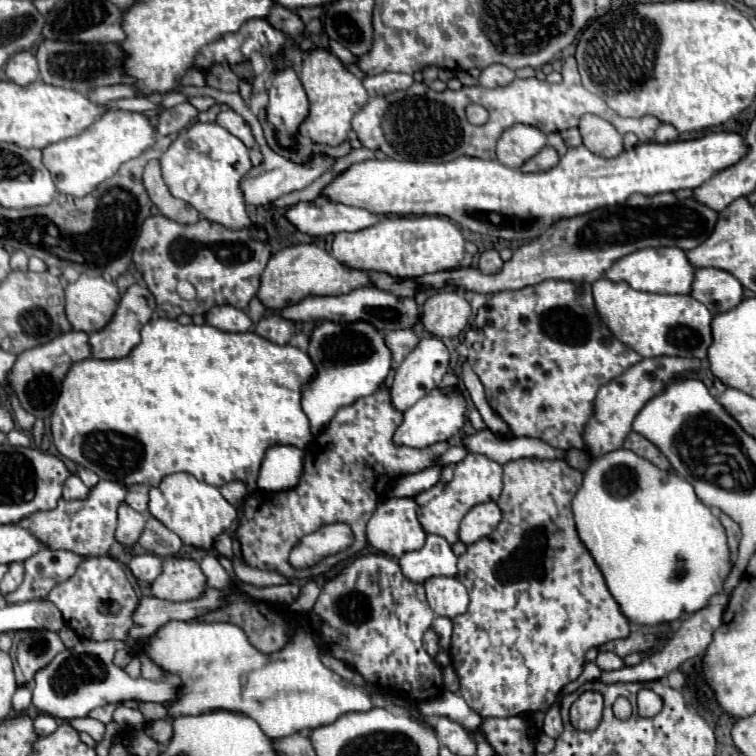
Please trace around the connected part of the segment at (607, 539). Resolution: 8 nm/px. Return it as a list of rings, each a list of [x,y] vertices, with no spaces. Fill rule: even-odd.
[[[616,449],[594,457],[584,473],[584,483],[572,499],[578,535],[600,567],[608,591],[622,615],[636,625],[656,627],[674,623],[710,605],[710,597],[720,593],[732,571],[726,533],[710,507],[700,503],[694,487],[682,477],[662,471],[648,459],[628,449]]]

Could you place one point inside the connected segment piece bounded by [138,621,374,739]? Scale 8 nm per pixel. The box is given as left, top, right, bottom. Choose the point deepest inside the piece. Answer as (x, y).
(289, 691)

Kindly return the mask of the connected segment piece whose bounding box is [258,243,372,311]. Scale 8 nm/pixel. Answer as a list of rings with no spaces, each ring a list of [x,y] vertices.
[[[298,244],[294,247],[286,247],[270,257],[266,269],[260,275],[258,299],[266,309],[280,311],[310,295],[344,295],[364,285],[372,285],[368,281],[366,271],[356,271],[338,263],[321,245]]]

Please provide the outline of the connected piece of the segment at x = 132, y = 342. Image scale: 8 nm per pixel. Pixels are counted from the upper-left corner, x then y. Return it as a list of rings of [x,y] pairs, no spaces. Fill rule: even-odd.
[[[140,283],[132,285],[122,295],[112,321],[102,331],[88,335],[88,345],[92,349],[94,359],[122,359],[122,357],[126,357],[140,343],[140,329],[142,329],[142,325],[146,325],[150,321],[154,309],[156,309],[156,301],[154,301],[152,293]]]

